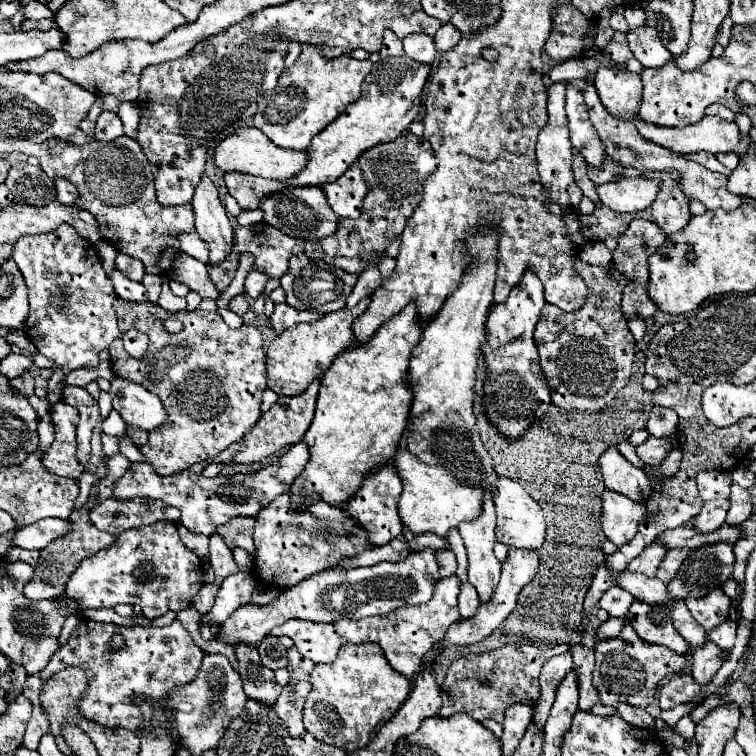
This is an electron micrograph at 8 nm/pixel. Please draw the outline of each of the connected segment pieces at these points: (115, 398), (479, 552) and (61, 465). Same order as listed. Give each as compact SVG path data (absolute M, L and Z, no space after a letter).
M114 377L110 387L110 397L114 409L128 425L154 431L166 419L166 411L160 399L138 383L126 381L122 377Z
M486 491L484 497L482 497L482 513L480 513L480 517L474 519L474 521L464 521L462 525L458 525L458 531L460 531L460 535L464 539L464 545L466 545L466 551L468 551L468 581L478 591L478 597L480 597L482 603L490 601L492 591L498 585L500 567L502 567L502 563L494 555L494 543L496 543L494 529L496 529L494 501L492 501L492 493Z
M58 401L50 407L50 417L54 423L54 443L42 455L42 465L58 475L68 479L78 479L84 469L76 459L76 423L78 423L78 409L72 405Z

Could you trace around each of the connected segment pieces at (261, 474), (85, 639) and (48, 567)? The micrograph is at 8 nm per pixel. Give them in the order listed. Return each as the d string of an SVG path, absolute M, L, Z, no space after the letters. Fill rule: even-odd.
M296 443L280 457L280 461L276 461L274 465L270 465L266 469L260 469L254 475L234 473L234 475L226 475L226 477L216 475L214 479L196 475L192 471L182 471L182 473L168 475L168 477L160 477L158 473L154 473L152 465L140 463L140 465L132 465L124 473L124 477L120 477L116 481L114 497L122 497L122 499L132 499L132 497L162 499L168 505L174 505L182 511L180 523L190 533L200 533L200 535L210 537L216 531L218 525L222 525L222 523L226 523L226 521L230 521L232 517L238 517L238 515L254 517L264 505L268 505L278 495L286 493L290 489L292 481L298 477L298 473L302 473L308 459L310 459L308 447L304 443Z
M82 619L70 639L68 645L58 649L44 671L30 675L22 687L22 693L30 700L34 711L26 727L24 735L24 747L38 749L40 737L48 731L50 721L42 713L40 705L40 683L46 683L56 671L68 667L80 667L84 669L84 675L88 679L84 699L84 717L90 721L96 721L104 727L124 727L130 731L142 729L144 725L150 725L152 711L158 703L166 701L166 695L174 687L182 687L188 681L192 681L200 669L202 663L202 649L194 645L188 631L182 627L182 623L176 619L168 627L116 627L108 623L96 623L90 619ZM114 633L122 633L124 647L112 649L110 639Z
M98 495L96 497L88 497L88 501L82 505L82 509L72 511L72 515L68 517L68 521L74 525L74 529L70 529L70 533L66 533L66 537L58 537L58 541L52 541L44 549L40 549L40 559L34 565L34 575L24 585L24 595L28 599L32 599L32 601L38 601L38 599L58 599L64 593L64 589L66 589L66 581L76 571L76 567L80 565L82 559L92 557L100 549L106 549L106 547L114 545L114 541L116 541L114 535L102 533L102 531L94 529L94 525L90 525L88 513L94 507L96 499L98 499Z

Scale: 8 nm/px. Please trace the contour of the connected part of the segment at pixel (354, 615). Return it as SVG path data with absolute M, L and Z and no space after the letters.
M422 549L422 551L412 551L404 561L398 563L378 563L372 567L360 567L360 569L328 569L322 571L314 577L308 577L306 581L290 587L284 591L284 595L280 595L274 603L258 607L258 605L242 605L228 621L224 621L220 625L218 635L214 637L216 641L228 643L228 645L256 645L260 643L274 627L290 621L290 619L306 619L306 621L314 621L314 623L332 623L338 619L362 619L362 617L370 617L370 615L386 615L402 605L422 605L426 601L430 601L432 597L432 589L434 583L438 581L438 563L436 563L436 555L434 549Z

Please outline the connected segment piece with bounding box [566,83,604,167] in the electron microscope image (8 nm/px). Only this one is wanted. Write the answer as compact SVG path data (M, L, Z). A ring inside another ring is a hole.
M570 83L566 89L566 115L568 115L572 149L578 151L586 159L588 165L600 167L604 159L602 143L598 141L598 135L594 133L594 127L588 121L584 95Z

